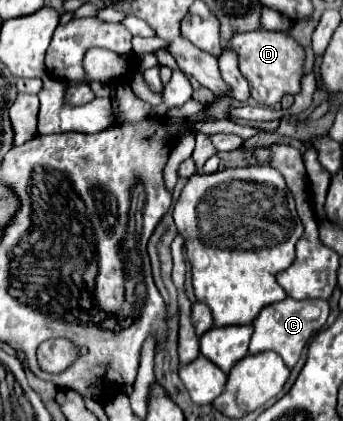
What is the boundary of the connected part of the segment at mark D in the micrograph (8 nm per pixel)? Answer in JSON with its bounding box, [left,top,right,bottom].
[228,29,304,107]

